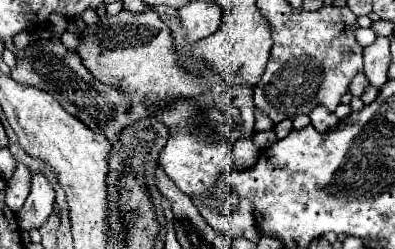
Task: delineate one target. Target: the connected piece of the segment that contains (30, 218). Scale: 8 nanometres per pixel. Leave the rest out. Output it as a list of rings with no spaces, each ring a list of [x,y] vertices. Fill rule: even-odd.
[[[31,173],[31,193],[19,211],[19,227],[23,231],[37,229],[45,223],[45,219],[51,215],[55,203],[55,191],[53,185],[47,181],[43,173]]]

